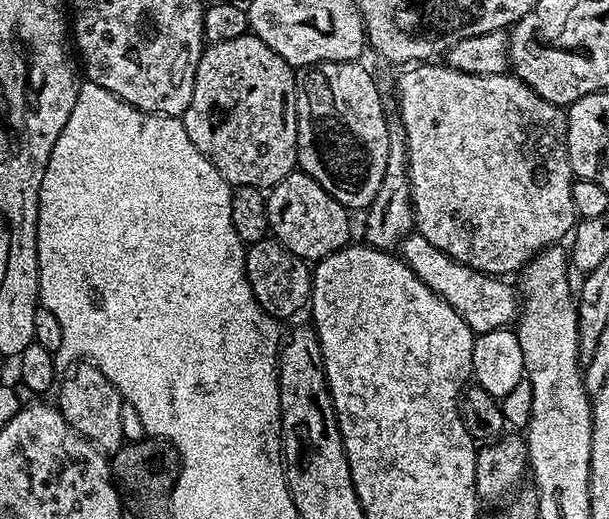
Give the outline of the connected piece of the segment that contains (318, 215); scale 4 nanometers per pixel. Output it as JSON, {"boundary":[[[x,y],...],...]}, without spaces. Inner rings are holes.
{"boundary":[[[295,170],[284,177],[267,195],[267,218],[271,235],[294,255],[317,262],[338,251],[350,241],[347,207],[332,196],[313,177]]]}

